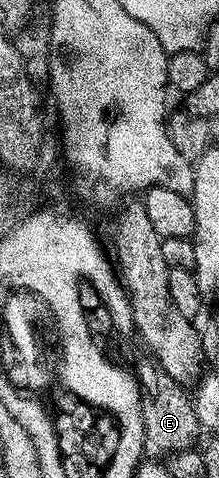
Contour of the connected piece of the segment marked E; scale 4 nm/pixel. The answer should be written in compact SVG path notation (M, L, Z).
M153 357L138 359L132 365L132 372L138 381L142 396L143 437L145 454L150 457L169 457L177 451L188 451L195 446L200 424L191 398L182 392L183 384L173 379L158 360Z

